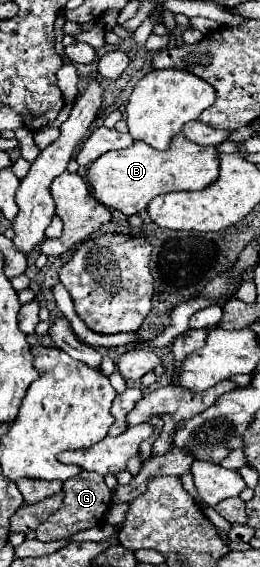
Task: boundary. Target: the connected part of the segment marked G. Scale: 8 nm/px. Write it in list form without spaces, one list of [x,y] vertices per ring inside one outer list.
[[[81,471],[77,477],[69,479],[63,483],[63,493],[65,499],[61,507],[37,527],[37,539],[39,541],[55,541],[55,539],[67,539],[77,531],[97,527],[99,521],[103,519],[103,513],[109,509],[111,503],[111,489],[105,485],[103,475],[91,473],[91,471]]]

